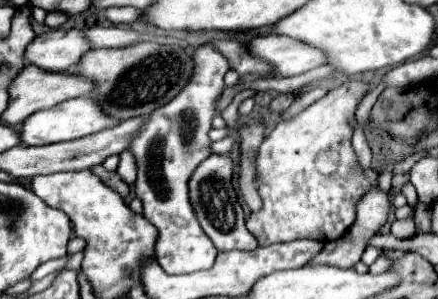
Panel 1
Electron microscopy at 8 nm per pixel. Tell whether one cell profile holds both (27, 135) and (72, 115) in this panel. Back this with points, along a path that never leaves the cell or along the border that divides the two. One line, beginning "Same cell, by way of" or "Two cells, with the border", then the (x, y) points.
Same cell, by way of (50, 121)

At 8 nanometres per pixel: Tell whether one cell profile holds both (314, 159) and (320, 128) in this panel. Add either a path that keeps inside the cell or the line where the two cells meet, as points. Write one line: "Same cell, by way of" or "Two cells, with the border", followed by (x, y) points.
Same cell, by way of (316, 144)

